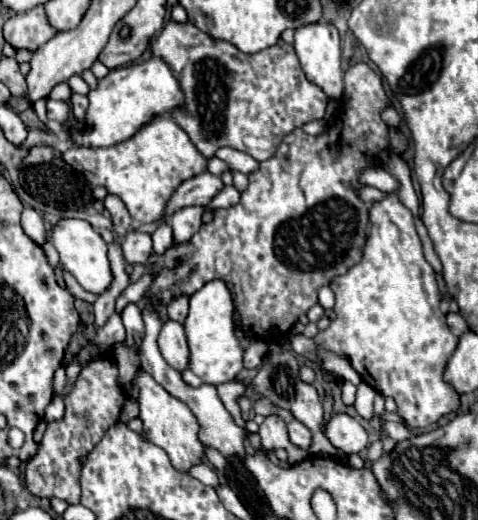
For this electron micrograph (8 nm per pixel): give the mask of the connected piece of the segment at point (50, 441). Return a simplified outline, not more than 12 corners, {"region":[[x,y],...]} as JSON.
{"region":[[92,360],[26,466],[38,498],[80,502],[80,470],[118,422],[114,360]]}

